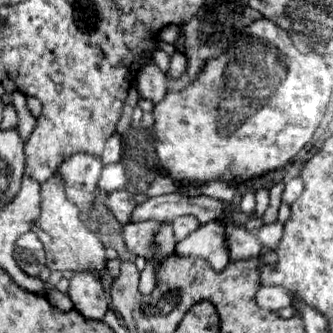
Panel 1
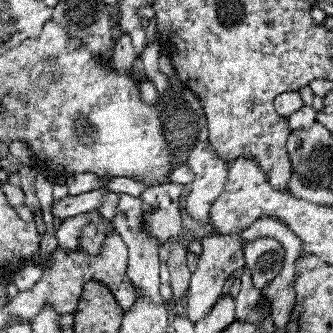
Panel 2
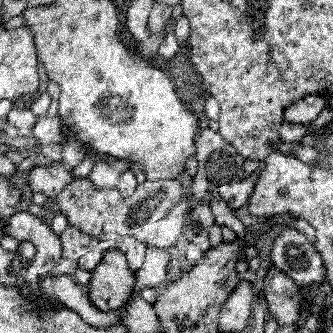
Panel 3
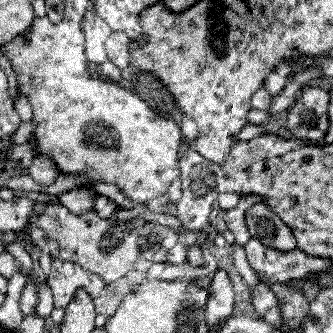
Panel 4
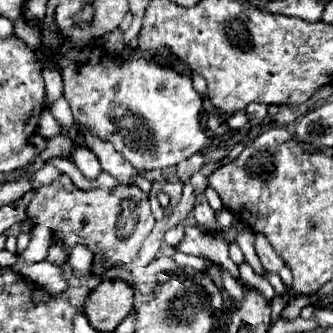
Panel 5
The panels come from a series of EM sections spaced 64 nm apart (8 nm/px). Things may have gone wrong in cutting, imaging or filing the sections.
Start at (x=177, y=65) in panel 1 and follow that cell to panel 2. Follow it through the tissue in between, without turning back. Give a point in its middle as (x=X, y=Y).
(x=124, y=58)

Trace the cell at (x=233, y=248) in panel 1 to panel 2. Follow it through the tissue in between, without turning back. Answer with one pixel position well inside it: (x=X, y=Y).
(x=49, y=243)

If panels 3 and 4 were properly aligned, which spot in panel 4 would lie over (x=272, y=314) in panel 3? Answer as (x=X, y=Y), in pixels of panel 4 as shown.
(x=251, y=283)

